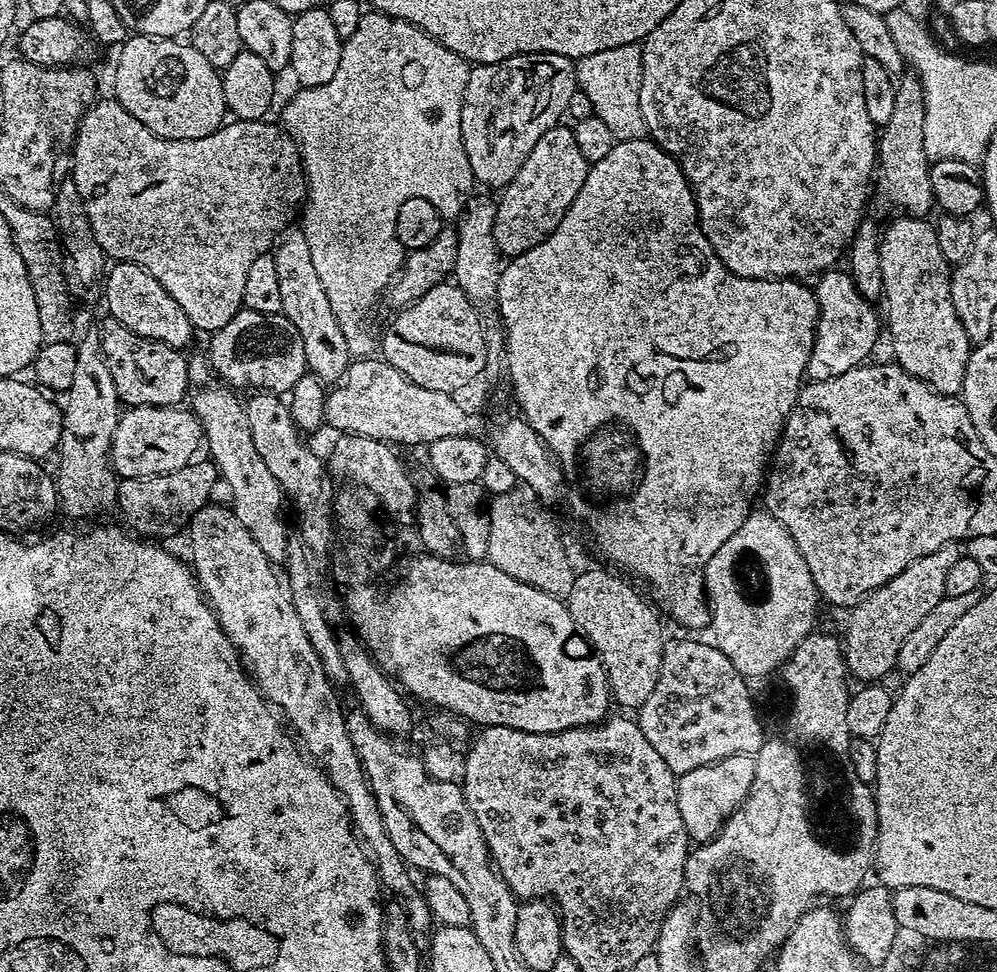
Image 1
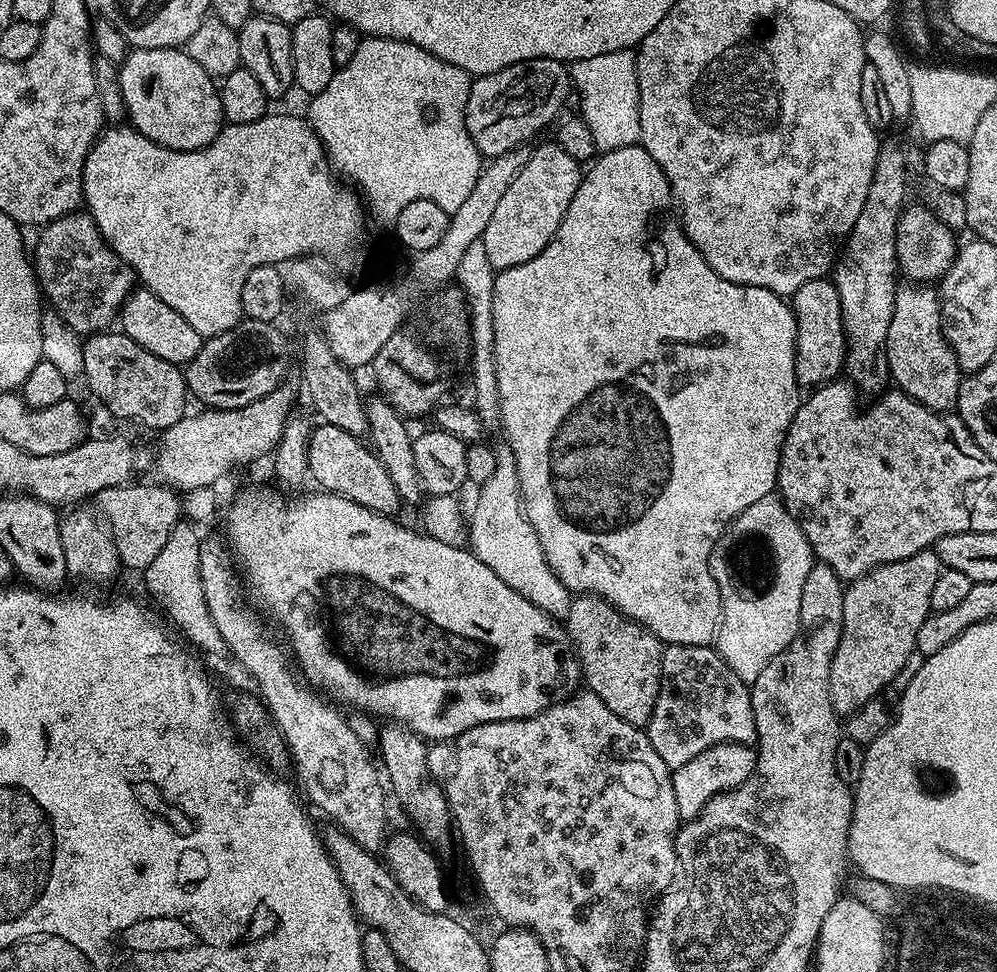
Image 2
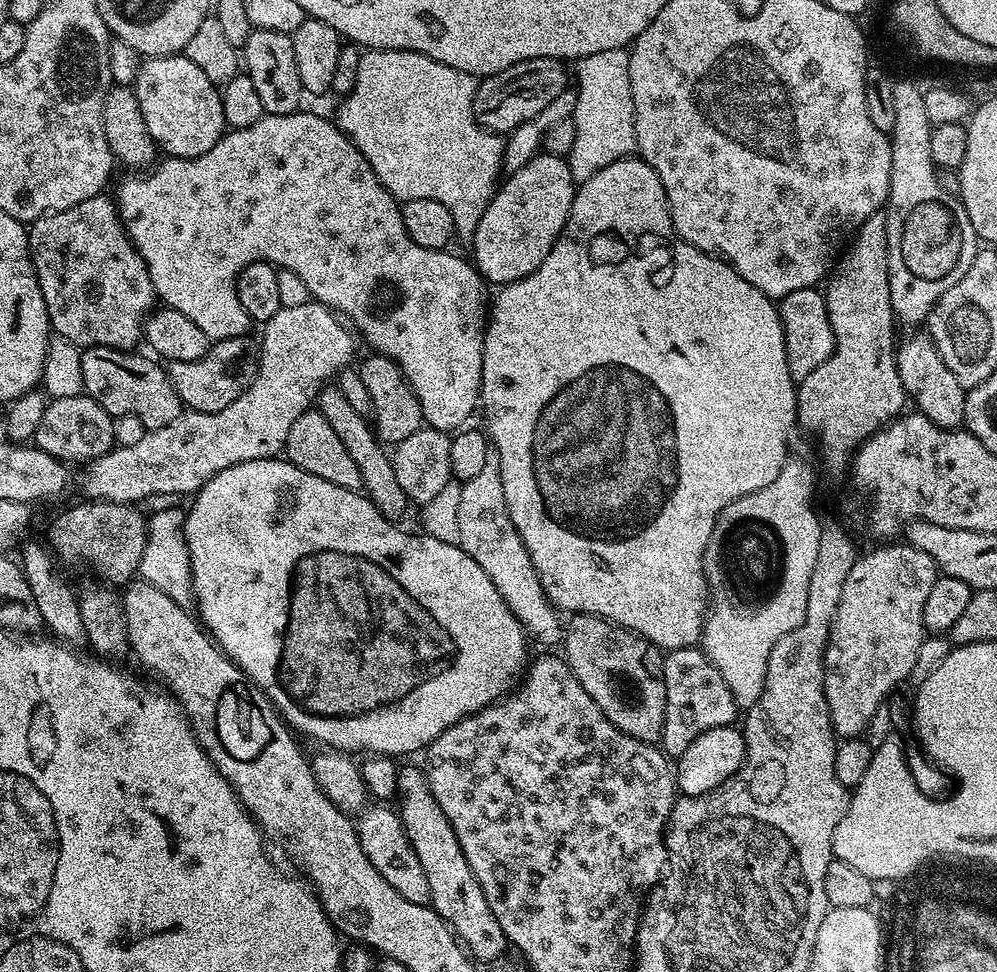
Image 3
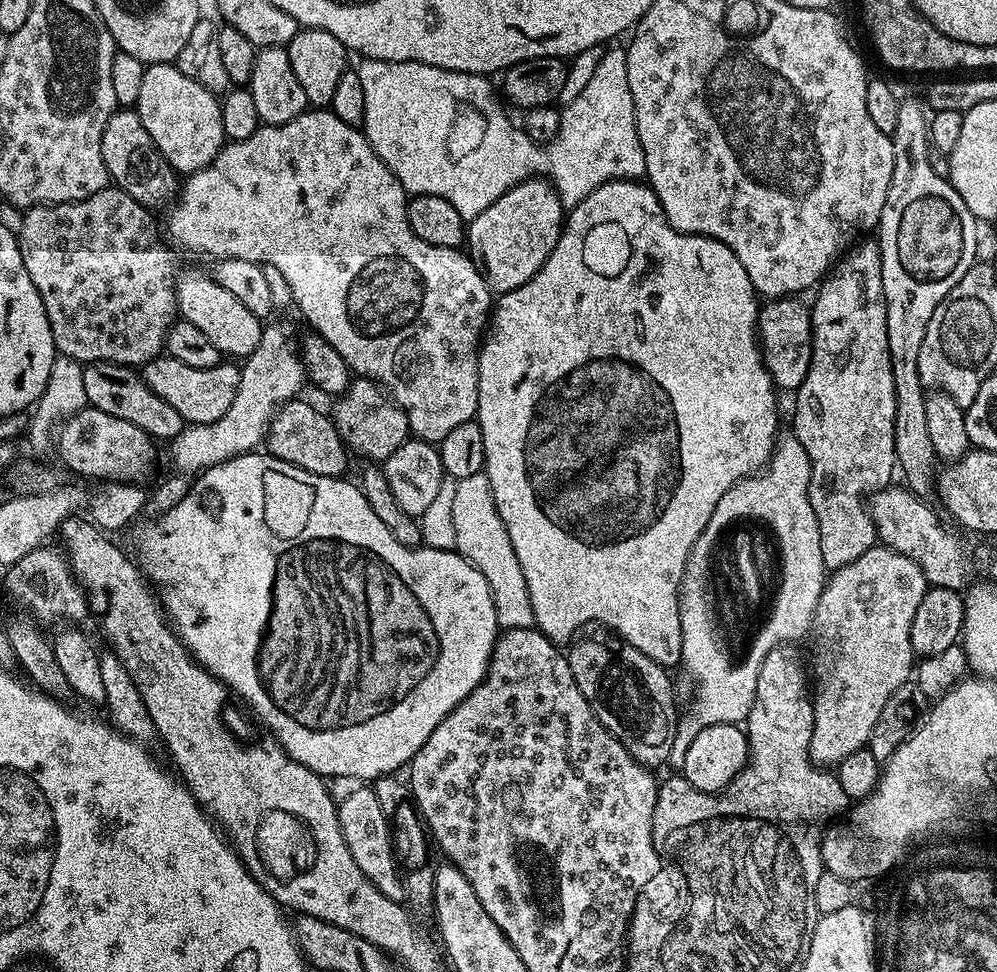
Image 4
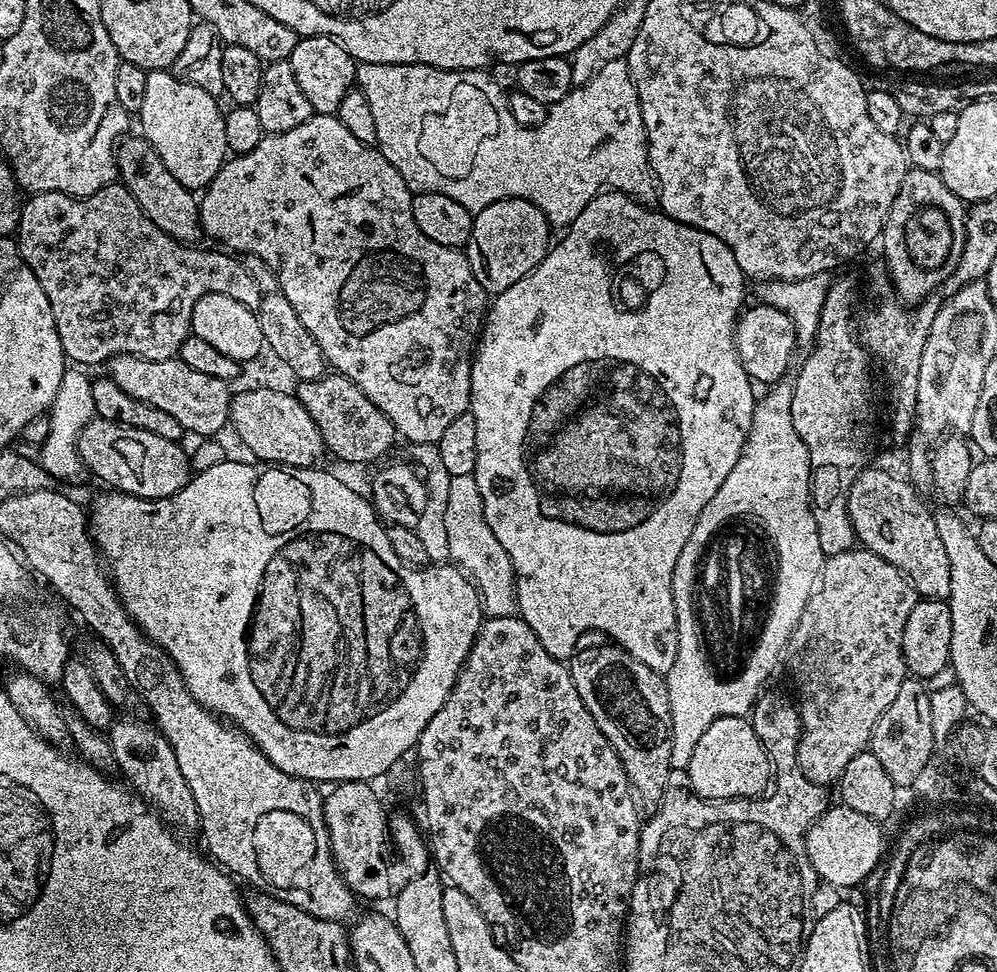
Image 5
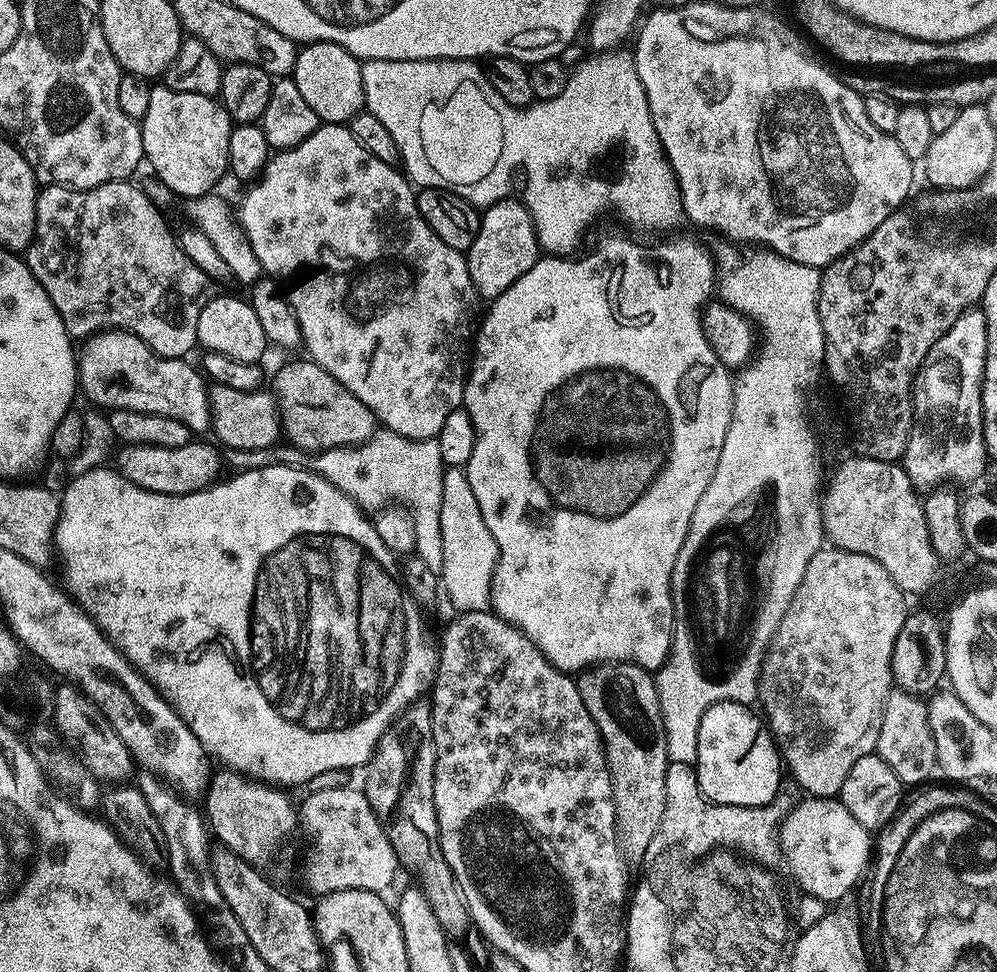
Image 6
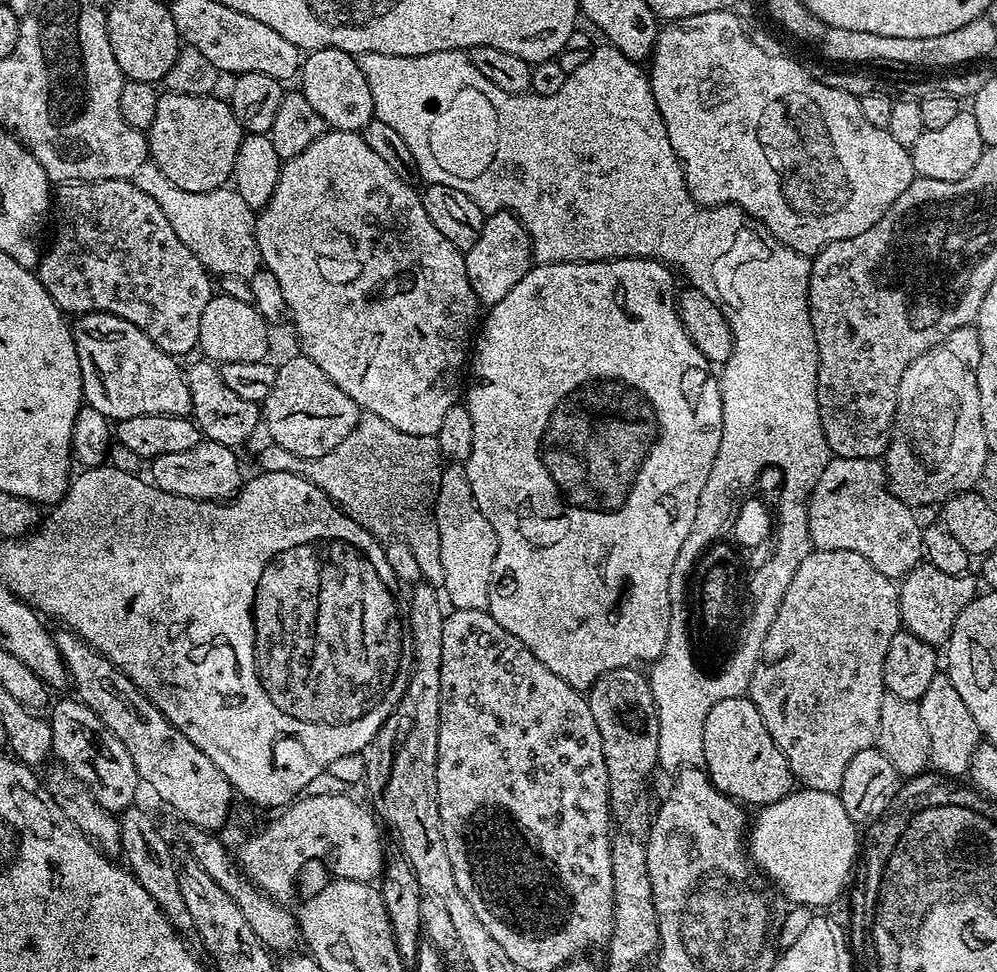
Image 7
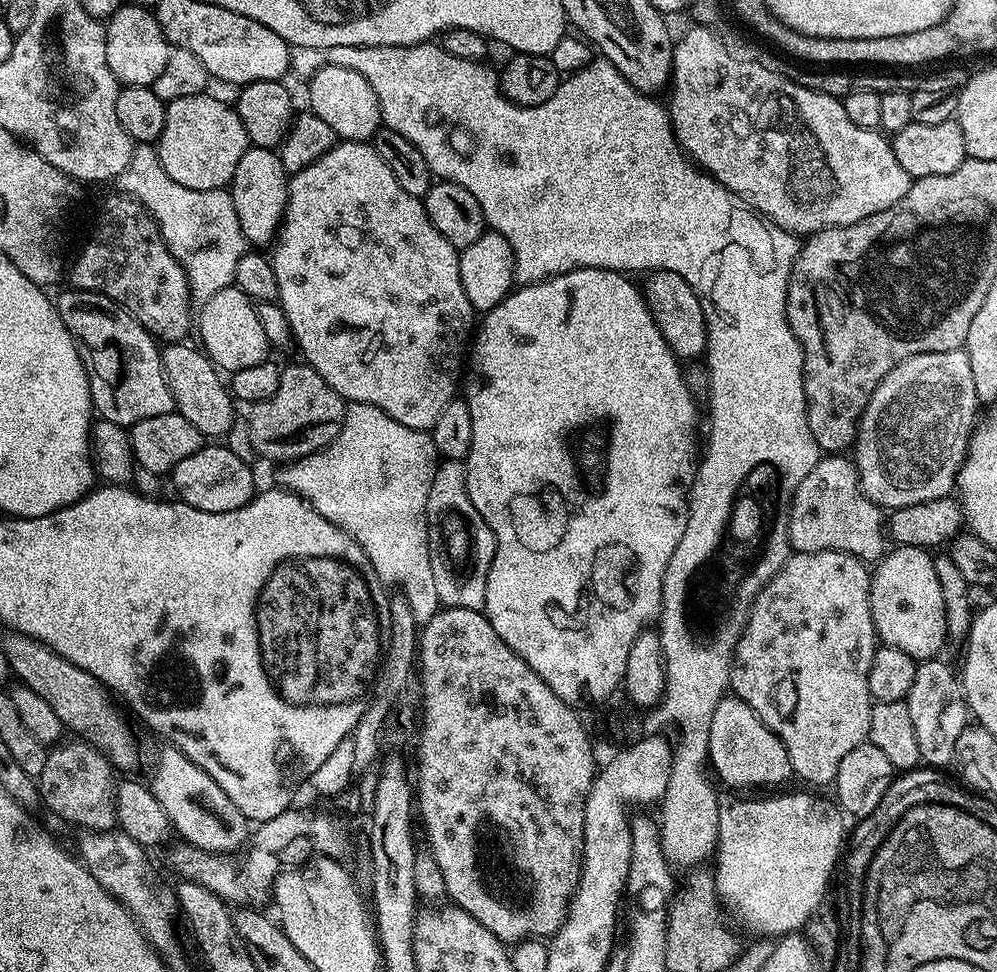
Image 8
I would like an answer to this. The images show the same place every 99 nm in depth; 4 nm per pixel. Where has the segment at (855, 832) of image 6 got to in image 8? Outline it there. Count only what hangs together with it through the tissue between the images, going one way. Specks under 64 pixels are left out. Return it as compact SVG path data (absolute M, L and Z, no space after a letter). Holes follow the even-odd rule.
M788 792L785 796L768 796L765 800L736 800L729 808L728 805L721 807L720 833L714 849L716 891L721 901L727 907L729 904L737 918L756 934L778 938L795 933L809 923L808 915L825 903L824 891L832 880L832 871L835 868L837 871L846 844L845 817L829 800L808 792Z

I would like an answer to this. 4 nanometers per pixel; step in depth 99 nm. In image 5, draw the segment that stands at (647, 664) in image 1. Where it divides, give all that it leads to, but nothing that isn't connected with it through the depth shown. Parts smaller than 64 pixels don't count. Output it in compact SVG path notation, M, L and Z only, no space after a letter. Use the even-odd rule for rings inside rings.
M604 642L601 648L583 648L570 660L574 686L582 702L586 702L586 710L590 710L594 722L598 722L598 730L602 730L610 746L614 746L633 793L643 803L645 800L649 806L655 806L664 797L664 787L672 768L672 723L667 679L650 670L646 662L638 662L638 658L611 642Z

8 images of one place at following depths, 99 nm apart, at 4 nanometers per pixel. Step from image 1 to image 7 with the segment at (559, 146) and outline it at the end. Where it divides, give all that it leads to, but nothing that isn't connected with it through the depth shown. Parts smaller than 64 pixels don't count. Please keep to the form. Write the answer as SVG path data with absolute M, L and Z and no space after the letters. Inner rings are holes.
M494 212L485 219L482 234L478 234L478 242L474 242L474 246L470 246L470 250L464 253L464 261L466 262L466 278L470 278L470 286L474 290L477 301L481 305L491 306L502 302L502 298L506 298L506 294L510 294L510 289L516 283L522 282L528 269L533 267L532 241L528 231L512 212Z

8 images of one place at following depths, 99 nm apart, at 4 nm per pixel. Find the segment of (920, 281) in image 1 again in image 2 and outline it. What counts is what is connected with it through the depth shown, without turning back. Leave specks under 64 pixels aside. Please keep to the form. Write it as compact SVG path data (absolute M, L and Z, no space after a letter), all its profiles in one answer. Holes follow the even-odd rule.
M932 286L897 287L890 330L886 334L886 358L891 383L922 406L936 412L955 409L962 373L956 352L944 332L940 293Z

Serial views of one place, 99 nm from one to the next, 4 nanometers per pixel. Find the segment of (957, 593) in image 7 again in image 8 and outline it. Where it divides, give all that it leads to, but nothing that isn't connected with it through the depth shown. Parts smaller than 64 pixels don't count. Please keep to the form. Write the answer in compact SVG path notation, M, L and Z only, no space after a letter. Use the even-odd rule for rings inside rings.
M893 547L880 557L871 578L872 617L877 637L889 648L906 650L917 662L939 657L948 640L948 631L946 602L942 602L942 586L938 586L938 574L934 574L933 557L922 548Z

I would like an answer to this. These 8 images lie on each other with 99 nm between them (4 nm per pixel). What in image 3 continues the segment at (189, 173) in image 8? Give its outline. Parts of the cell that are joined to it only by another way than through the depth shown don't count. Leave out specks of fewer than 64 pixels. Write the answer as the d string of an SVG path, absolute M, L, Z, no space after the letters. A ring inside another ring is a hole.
M177 54L145 59L138 70L134 91L146 129L161 153L189 160L206 154L210 146L224 137L226 125L220 88L212 84L188 56Z

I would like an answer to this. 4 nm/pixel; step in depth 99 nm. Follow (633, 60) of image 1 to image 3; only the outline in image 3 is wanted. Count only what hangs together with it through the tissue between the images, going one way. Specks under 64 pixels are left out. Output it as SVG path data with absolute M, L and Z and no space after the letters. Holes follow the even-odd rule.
M625 49L598 50L598 54L590 54L575 61L574 68L576 68L574 80L577 80L580 85L575 85L574 88L576 105L571 120L576 127L576 133L570 163L572 177L577 182L583 182L589 180L594 174L598 174L598 170L610 166L610 162L627 160L636 152L636 119L634 118L634 98L630 94L630 58Z

